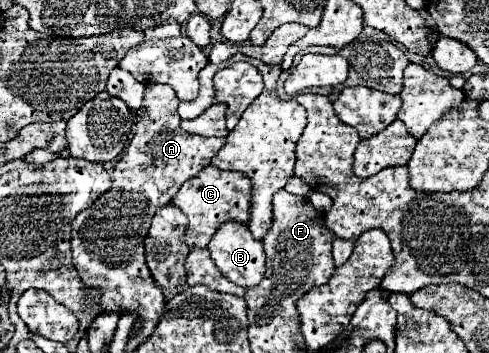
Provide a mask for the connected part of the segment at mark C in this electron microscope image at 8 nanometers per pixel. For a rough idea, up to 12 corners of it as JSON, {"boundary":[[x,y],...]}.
{"boundary":[[208,165],[172,205],[186,245],[206,249],[222,223],[248,225],[252,181]]}

